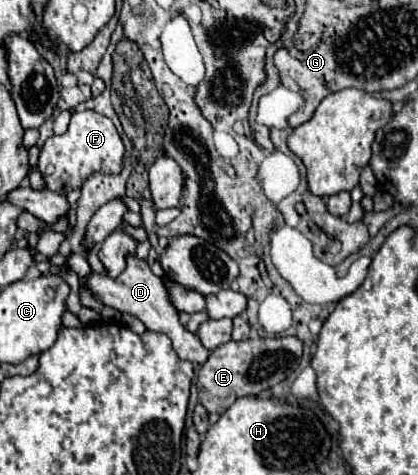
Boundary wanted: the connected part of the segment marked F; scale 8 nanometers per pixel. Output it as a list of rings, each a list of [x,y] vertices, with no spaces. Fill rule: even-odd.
[[[81,111],[73,113],[69,127],[63,135],[51,135],[39,153],[39,171],[43,175],[45,187],[53,193],[67,195],[71,189],[81,187],[87,177],[91,177],[97,171],[105,173],[119,173],[121,171],[121,159],[123,159],[123,141],[105,115],[99,115],[95,111]],[[47,165],[55,167],[53,175],[45,175]]]

